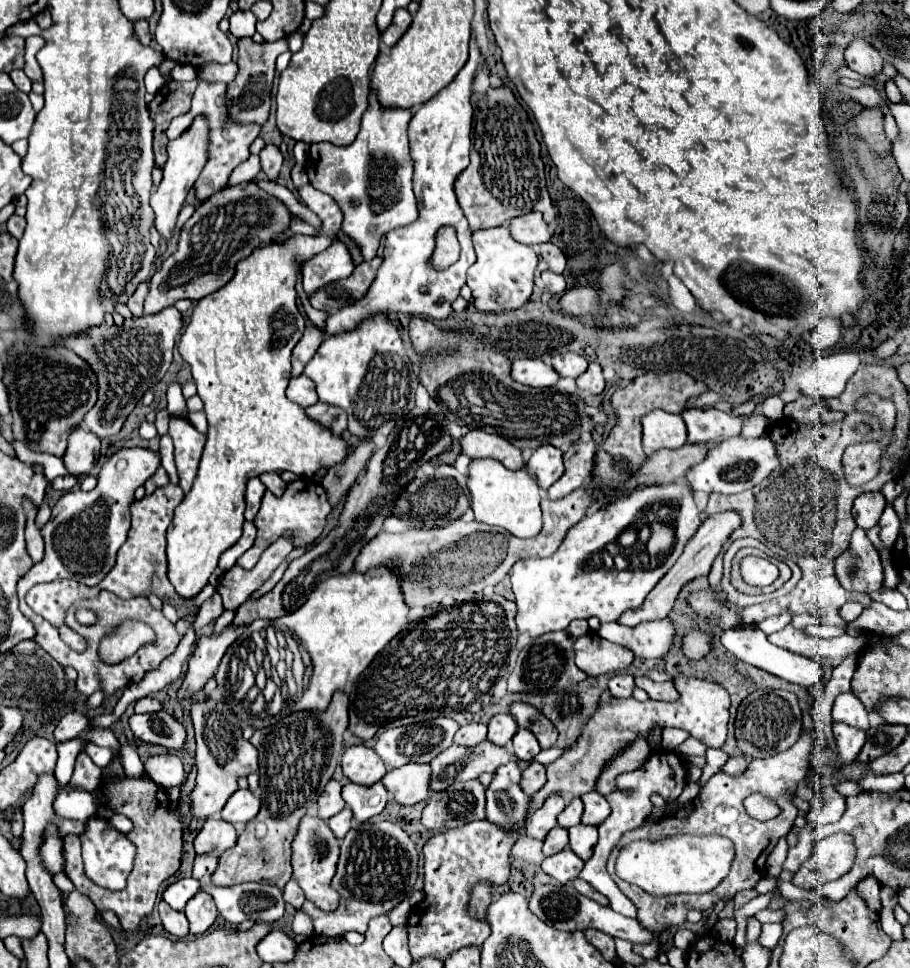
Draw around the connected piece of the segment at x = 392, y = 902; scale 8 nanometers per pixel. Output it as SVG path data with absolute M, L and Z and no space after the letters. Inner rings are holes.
M366 822L356 830L350 830L342 840L338 872L332 880L332 888L340 894L340 908L336 912L322 912L312 902L304 902L302 910L314 922L314 934L336 938L350 930L364 934L368 922L380 914L388 914L404 898L410 896L418 880L418 852L408 836L380 836L380 826Z

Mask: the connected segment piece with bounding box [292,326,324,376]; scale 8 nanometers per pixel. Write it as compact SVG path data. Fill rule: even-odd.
M308 326L292 352L292 376L300 376L306 362L316 354L320 342L324 340L322 332L316 326Z

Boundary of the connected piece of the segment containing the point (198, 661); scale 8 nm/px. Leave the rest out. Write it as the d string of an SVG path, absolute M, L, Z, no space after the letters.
M230 624L220 634L200 636L196 640L196 648L194 648L192 658L188 662L188 674L182 682L180 692L178 692L180 698L186 698L186 696L194 698L204 688L208 678L216 674L224 652L240 636L240 632L242 632L242 626Z

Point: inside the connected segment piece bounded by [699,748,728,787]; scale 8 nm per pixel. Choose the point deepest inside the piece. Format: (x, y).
(715, 759)

